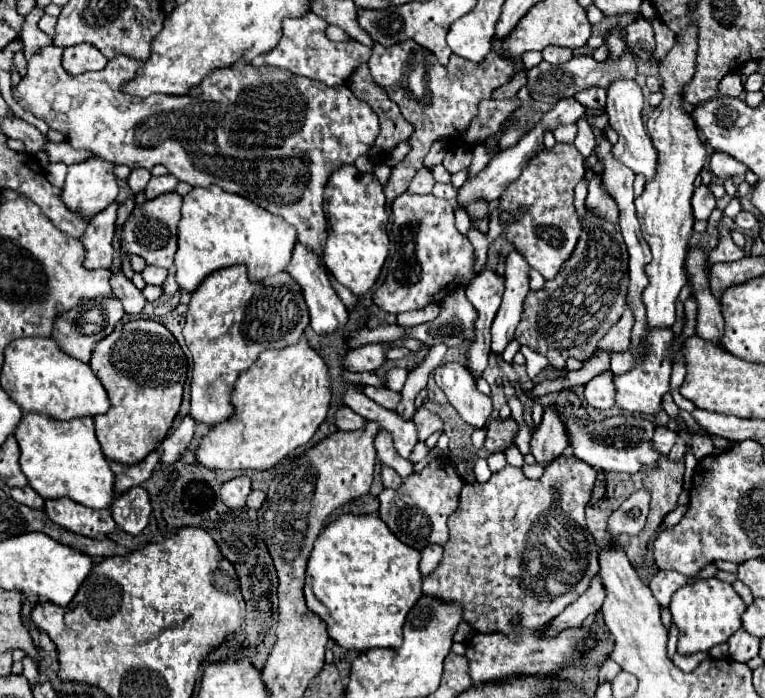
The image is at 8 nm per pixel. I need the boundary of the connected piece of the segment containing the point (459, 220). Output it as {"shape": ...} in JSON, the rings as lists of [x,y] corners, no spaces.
{"shape":[[[455,211],[455,227],[461,235],[467,235],[467,231],[471,229],[471,221],[467,211]]]}

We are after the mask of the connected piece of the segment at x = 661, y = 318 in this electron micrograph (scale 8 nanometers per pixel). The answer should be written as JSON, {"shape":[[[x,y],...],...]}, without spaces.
{"shape":[[[687,25],[681,33],[675,33],[675,45],[659,61],[661,93],[663,101],[653,109],[647,121],[647,135],[657,149],[657,173],[645,185],[645,191],[635,199],[641,233],[651,247],[653,261],[647,265],[649,287],[643,291],[643,303],[647,307],[649,327],[671,327],[675,323],[675,301],[685,285],[683,257],[689,249],[689,235],[693,231],[691,193],[693,181],[707,161],[707,145],[701,139],[695,121],[683,109],[683,89],[695,75],[697,55],[697,29]]]}

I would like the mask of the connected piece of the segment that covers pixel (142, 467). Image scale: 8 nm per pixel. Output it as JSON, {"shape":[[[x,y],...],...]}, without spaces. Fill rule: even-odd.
{"shape":[[[153,451],[149,453],[141,463],[135,463],[135,465],[123,465],[123,463],[115,463],[111,461],[111,471],[115,475],[115,497],[125,493],[129,487],[135,487],[135,485],[141,485],[147,481],[147,477],[151,477],[155,465],[159,461],[159,455]]]}

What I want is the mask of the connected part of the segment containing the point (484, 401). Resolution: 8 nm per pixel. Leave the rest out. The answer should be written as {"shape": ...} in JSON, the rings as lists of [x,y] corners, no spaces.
{"shape":[[[443,363],[433,371],[433,379],[463,421],[475,429],[483,429],[487,425],[493,409],[491,397],[477,391],[473,377],[467,375],[461,363]]]}

